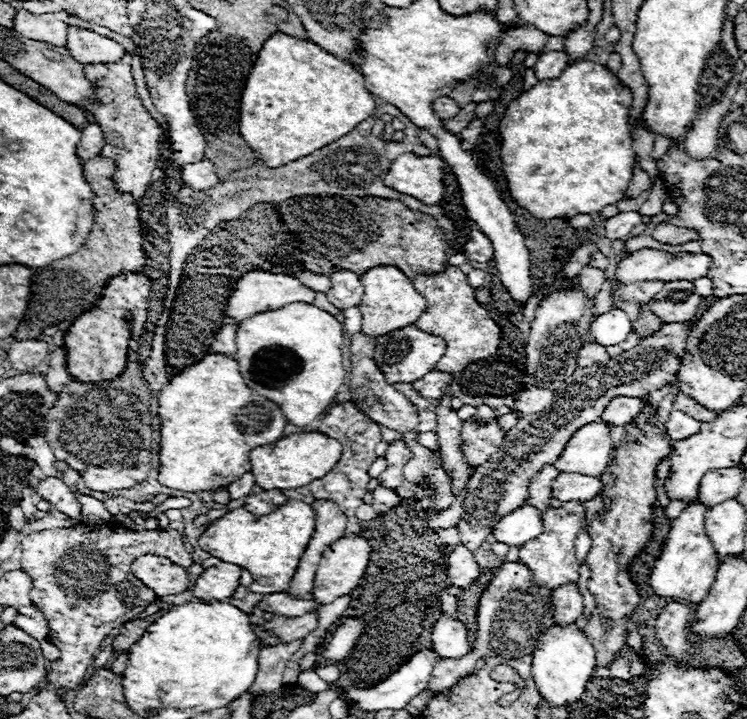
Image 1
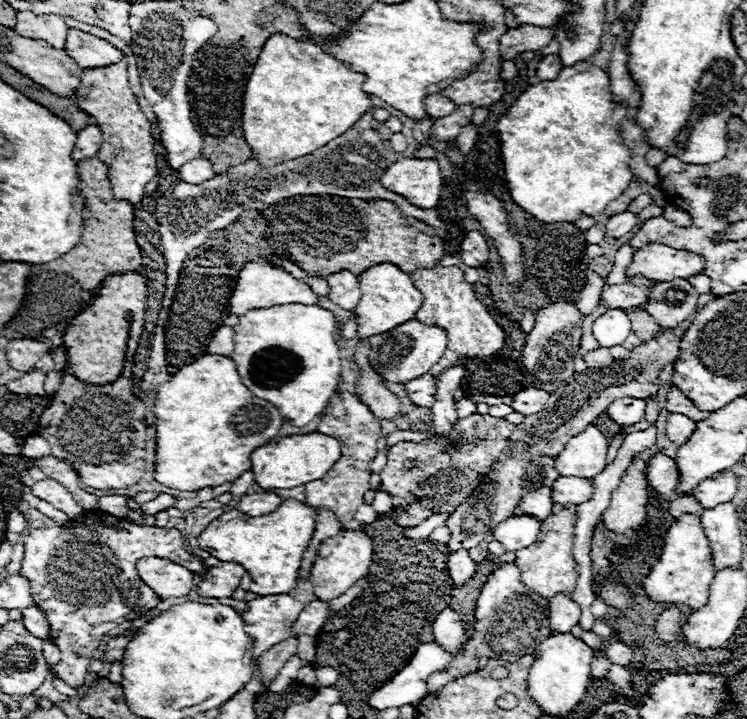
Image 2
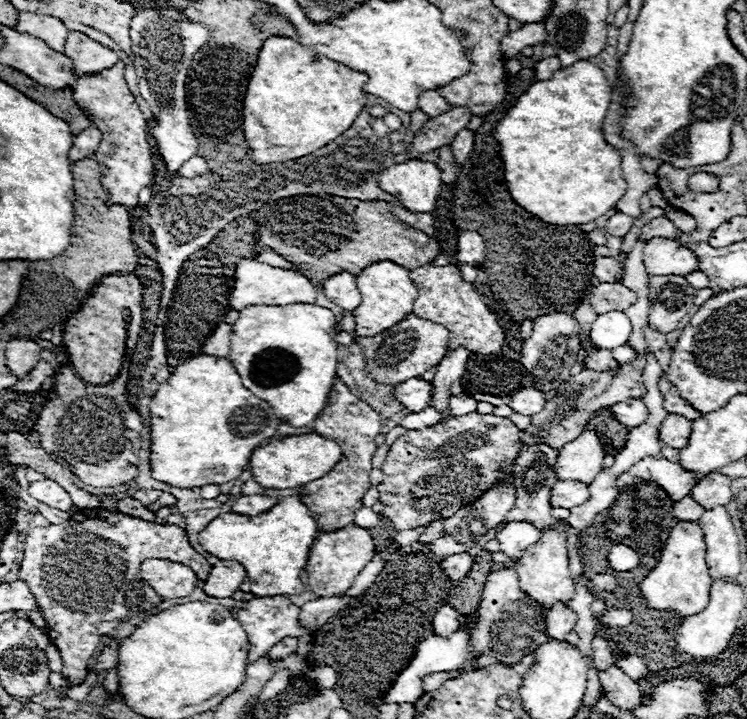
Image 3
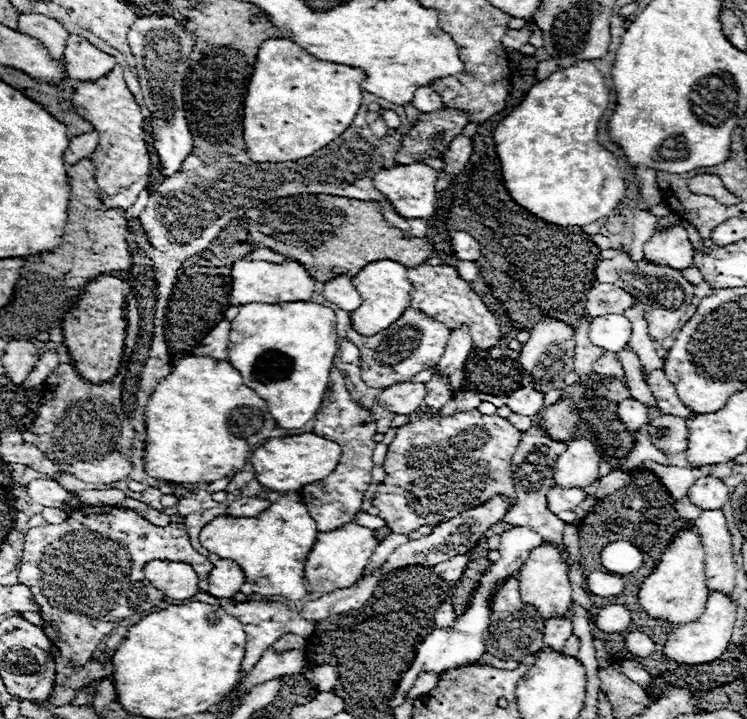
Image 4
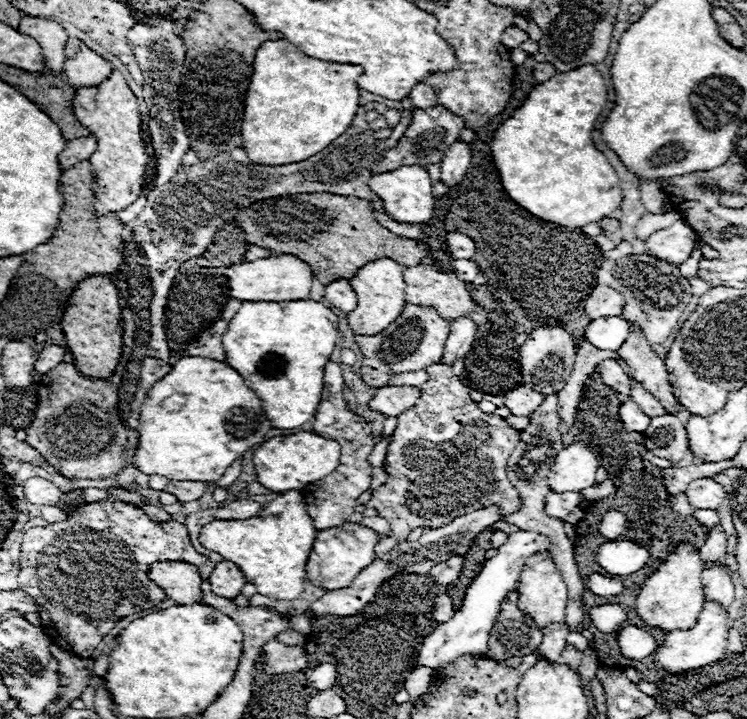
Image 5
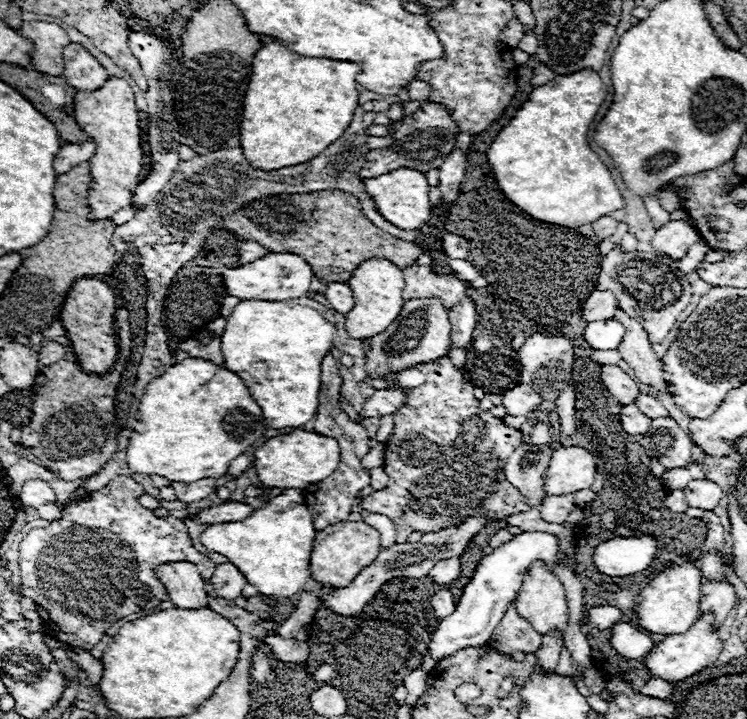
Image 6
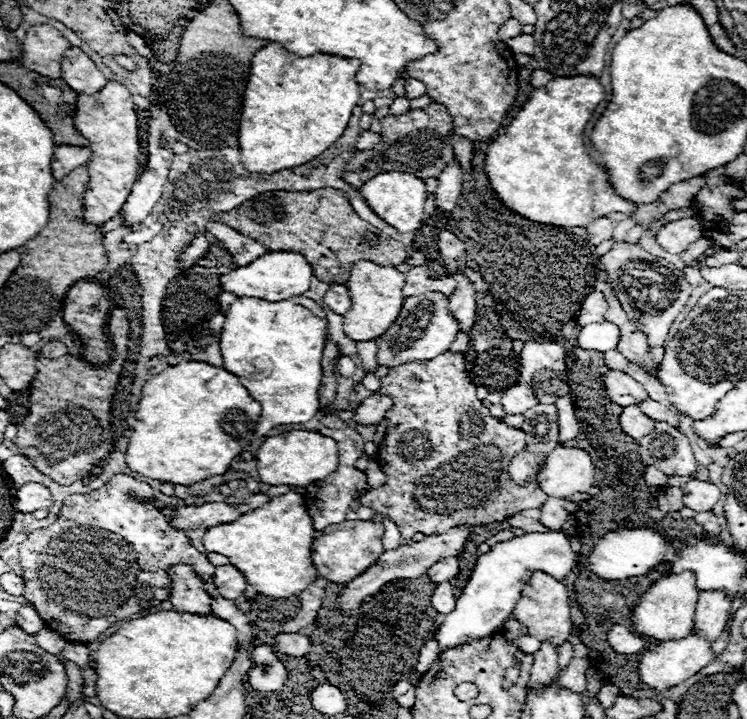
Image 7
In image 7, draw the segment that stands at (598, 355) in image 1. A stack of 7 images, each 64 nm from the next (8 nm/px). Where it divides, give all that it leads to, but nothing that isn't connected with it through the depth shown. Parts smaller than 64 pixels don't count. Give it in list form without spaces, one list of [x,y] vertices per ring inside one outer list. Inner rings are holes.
[[[608,370],[604,374],[604,384],[606,384],[606,392],[608,392],[610,400],[622,408],[626,408],[630,404],[638,406],[642,400],[648,400],[648,392],[644,390],[644,386],[624,372]]]

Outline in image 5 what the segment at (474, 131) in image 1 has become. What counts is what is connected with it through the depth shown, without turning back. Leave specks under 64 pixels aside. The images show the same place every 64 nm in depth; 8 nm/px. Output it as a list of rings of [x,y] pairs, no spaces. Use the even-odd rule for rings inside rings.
[[[454,142],[444,158],[442,158],[442,174],[440,174],[440,180],[448,186],[448,190],[454,190],[458,186],[458,182],[464,178],[468,166],[470,166],[470,146],[464,144],[464,142]]]

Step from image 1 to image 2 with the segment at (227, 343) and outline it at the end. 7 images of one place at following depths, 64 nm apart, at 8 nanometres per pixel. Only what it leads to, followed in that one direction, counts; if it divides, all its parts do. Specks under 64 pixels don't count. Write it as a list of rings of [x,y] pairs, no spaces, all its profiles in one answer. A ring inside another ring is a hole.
[[[220,326],[220,328],[216,330],[216,334],[214,334],[214,336],[210,338],[210,342],[208,342],[208,352],[230,358],[232,352],[234,352],[232,336],[234,336],[234,328],[232,328],[232,326]]]

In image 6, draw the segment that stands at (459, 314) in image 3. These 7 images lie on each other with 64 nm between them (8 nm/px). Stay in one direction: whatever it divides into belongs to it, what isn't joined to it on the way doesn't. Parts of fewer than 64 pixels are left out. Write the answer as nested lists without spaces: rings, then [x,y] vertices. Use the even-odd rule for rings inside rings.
[[[408,266],[404,272],[404,300],[412,298],[428,298],[438,296],[446,308],[452,308],[464,296],[464,282],[454,274],[438,276],[430,270],[430,266]]]

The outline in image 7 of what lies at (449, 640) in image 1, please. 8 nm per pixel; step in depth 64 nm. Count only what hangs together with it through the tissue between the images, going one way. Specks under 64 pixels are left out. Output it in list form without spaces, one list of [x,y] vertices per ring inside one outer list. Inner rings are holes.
[[[450,582],[438,584],[432,594],[432,608],[436,608],[440,614],[448,614],[454,610],[454,604],[456,604],[454,586]]]

